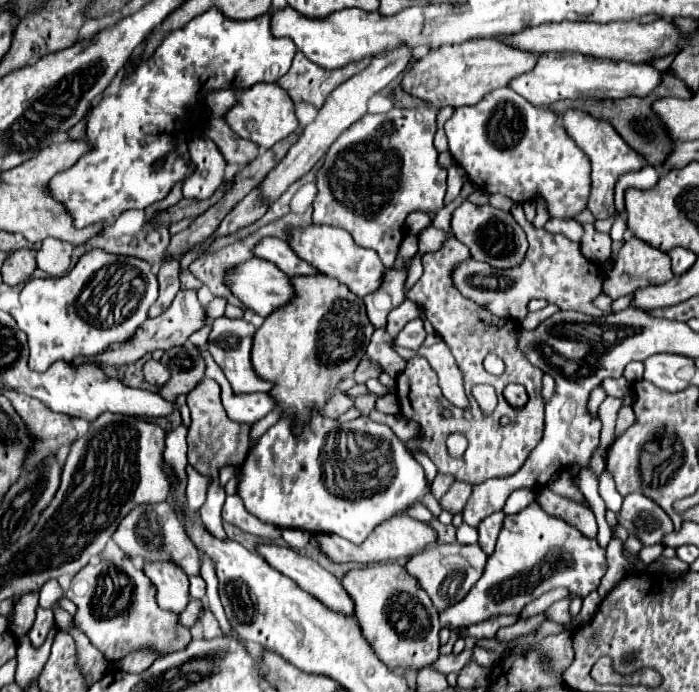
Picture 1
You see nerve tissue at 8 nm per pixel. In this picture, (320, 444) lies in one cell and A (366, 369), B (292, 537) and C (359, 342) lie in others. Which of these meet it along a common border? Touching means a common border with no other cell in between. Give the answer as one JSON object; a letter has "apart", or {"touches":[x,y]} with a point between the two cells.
{"A":"apart","B":{"touches":[299,529]},"C":{"touches":[303,428]}}

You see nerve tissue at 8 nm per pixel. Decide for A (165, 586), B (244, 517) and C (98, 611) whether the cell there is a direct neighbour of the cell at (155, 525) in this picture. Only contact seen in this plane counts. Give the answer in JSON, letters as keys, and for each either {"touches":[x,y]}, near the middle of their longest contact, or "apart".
{"A":{"touches":[170,560]},"B":"apart","C":{"touches":[131,556]}}

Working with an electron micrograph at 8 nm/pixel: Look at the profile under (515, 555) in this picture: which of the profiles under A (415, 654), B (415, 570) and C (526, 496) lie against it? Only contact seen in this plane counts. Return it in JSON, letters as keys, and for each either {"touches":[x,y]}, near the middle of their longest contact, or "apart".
{"A":{"touches":[438,619]},"B":{"touches":[471,587]},"C":{"touches":[521,509]}}

